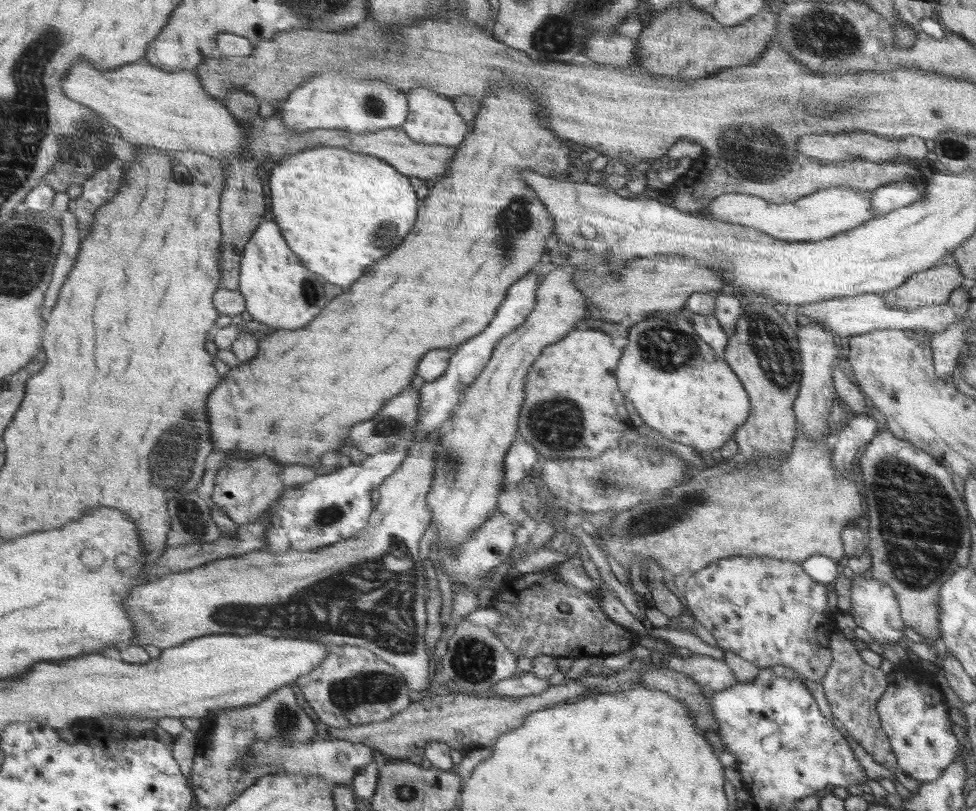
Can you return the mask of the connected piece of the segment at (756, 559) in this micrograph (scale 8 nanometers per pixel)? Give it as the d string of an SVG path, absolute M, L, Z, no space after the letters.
M732 556L713 562L695 572L686 582L684 600L695 620L712 634L719 648L734 651L760 669L783 664L792 668L801 677L820 683L832 662L829 636L834 626L834 620L830 620L828 616L828 598L824 596L824 592L826 586L808 576L800 562L769 556Z

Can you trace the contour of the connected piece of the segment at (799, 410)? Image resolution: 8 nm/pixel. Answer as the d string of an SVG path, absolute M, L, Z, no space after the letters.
M811 318L804 322L805 327L802 327L799 332L799 346L803 363L802 386L799 389L798 400L794 404L794 411L798 433L807 434L809 438L821 438L829 432L828 419L837 398L832 371L839 356L834 343L834 332L826 329L821 322L816 322Z

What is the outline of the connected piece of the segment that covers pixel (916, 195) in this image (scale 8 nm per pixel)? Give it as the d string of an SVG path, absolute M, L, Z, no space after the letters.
M908 181L891 182L871 191L871 205L876 216L882 216L900 208L914 204L923 198L924 184Z

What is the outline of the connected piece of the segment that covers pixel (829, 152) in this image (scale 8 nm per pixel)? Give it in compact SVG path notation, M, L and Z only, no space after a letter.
M852 131L845 133L808 134L802 136L797 142L800 155L806 155L824 162L848 161L857 157L869 161L903 161L910 159L931 159L928 154L925 140L919 136L906 136L900 140L890 140L884 136L878 136L872 132Z

